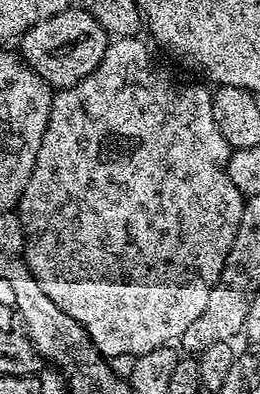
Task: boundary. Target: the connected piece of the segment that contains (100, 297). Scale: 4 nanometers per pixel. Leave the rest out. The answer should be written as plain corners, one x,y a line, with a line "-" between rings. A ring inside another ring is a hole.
118,37
115,43
114,40
107,42
106,52
98,68
88,73
88,77
84,77
76,85
61,88
55,94
52,113
48,117
48,129
44,129
44,141
40,141
40,153
36,153
32,177
28,177
28,185
24,185
24,193
16,208
24,225
24,262
27,269
32,273
32,277
36,277
40,289
48,293
48,298
65,315
72,317
72,321
76,321
86,330
96,349
110,361
125,355
137,357
152,353
152,349
171,346
175,341
181,340
184,329
188,329
188,325
192,325
192,321
196,321
196,317
204,313
208,306
208,297
212,294
232,249
232,241
236,241
236,229
240,229
244,202
240,189
232,185
226,172
232,148
228,141
224,141
224,137
220,137
220,128
216,126
216,121
212,121
211,88
177,79
168,68
161,67
154,60
153,53
140,40
138,37
-
162,291
166,291
166,323
160,317
160,313
164,313
160,311
160,305
164,305
164,299
160,299
164,297
-
126,305
140,305
140,317
130,315
134,309
128,309
-
142,307
150,309
150,319
142,317
-
112,341
116,343
116,349
110,347

